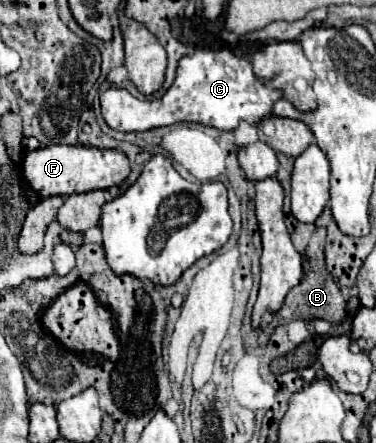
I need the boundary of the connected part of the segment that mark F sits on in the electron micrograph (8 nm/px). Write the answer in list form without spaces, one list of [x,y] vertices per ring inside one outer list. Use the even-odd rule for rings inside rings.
[[[47,146],[33,150],[23,160],[26,180],[43,198],[49,196],[71,196],[77,192],[89,192],[97,188],[119,186],[129,176],[129,160],[119,150],[99,150],[87,146]]]

